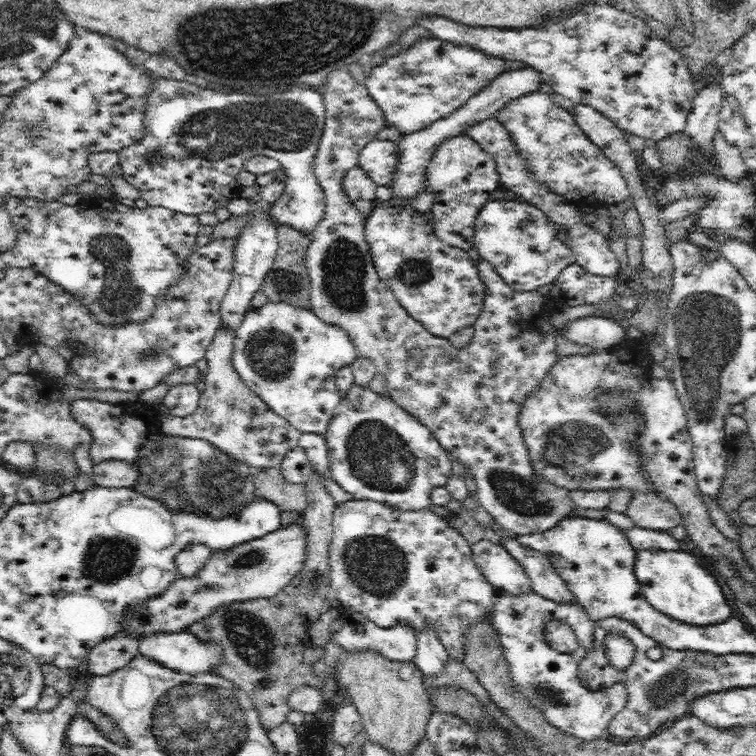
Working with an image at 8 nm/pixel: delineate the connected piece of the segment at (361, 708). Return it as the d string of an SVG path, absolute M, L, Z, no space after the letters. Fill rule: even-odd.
M351 651L330 671L346 687L361 718L363 730L372 742L394 754L410 754L425 737L432 705L423 684L423 673L413 661L406 664L372 651Z

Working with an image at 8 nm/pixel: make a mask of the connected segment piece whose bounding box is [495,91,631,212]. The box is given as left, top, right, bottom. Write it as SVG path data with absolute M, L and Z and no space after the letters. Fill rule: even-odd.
M536 91L514 98L495 117L506 127L520 155L526 159L530 174L548 187L548 191L594 212L631 199L619 167L587 137L571 111L557 106L550 95Z

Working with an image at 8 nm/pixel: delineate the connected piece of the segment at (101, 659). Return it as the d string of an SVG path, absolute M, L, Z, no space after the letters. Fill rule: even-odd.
M120 632L100 642L88 653L88 671L92 675L108 675L125 668L139 653L139 640Z

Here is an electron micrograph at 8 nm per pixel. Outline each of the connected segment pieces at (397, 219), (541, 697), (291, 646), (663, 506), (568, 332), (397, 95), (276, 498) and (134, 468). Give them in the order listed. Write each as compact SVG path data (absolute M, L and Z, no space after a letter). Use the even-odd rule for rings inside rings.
M404 204L404 206L375 206L370 212L368 218L365 219L365 239L368 243L370 254L372 255L372 262L374 263L374 268L379 274L383 284L389 289L394 297L398 300L398 303L407 310L407 313L424 325L424 328L434 334L434 336L448 338L452 336L455 332L458 332L460 328L465 326L473 326L480 316L480 312L483 307L483 303L486 297L486 288L478 275L477 263L470 259L468 251L454 247L448 243L445 243L443 240L438 239L436 232L434 231L434 226L432 222L424 218L424 214L416 212L416 210L410 204Z
M499 590L488 619L498 631L514 686L524 699L534 709L542 711L552 726L576 738L586 741L605 739L610 721L626 707L628 694L622 682L613 682L607 688L591 689L577 676L582 660L594 648L595 621L584 607L578 602L554 602L534 591L527 595L510 595ZM548 620L567 621L572 627L578 642L574 653L560 653L548 646L543 634Z
M291 583L272 598L220 606L210 616L187 627L187 631L199 640L209 644L216 642L223 649L223 662L212 673L230 680L250 696L267 731L286 722L291 712L289 697L296 687L322 688L326 683L327 674L316 676L313 666L304 664L303 653L312 647L308 633L310 624L305 622L296 606L297 596L297 583Z
M634 491L625 514L631 518L634 526L650 530L663 530L664 532L668 532L670 528L674 528L683 522L681 514L674 506L674 503L656 492Z
M593 315L571 321L558 332L572 343L598 350L610 349L613 345L621 344L626 337L624 328L618 321Z
M423 38L408 49L402 48L393 57L384 57L381 65L370 70L365 85L383 110L388 125L406 135L422 130L460 108L504 72L504 61L466 44Z
M260 468L252 474L254 493L279 506L281 511L300 512L306 510L304 502L306 483L289 483L284 480L279 468Z
M106 460L94 463L94 482L106 488L133 488L140 478L138 466L123 460Z

